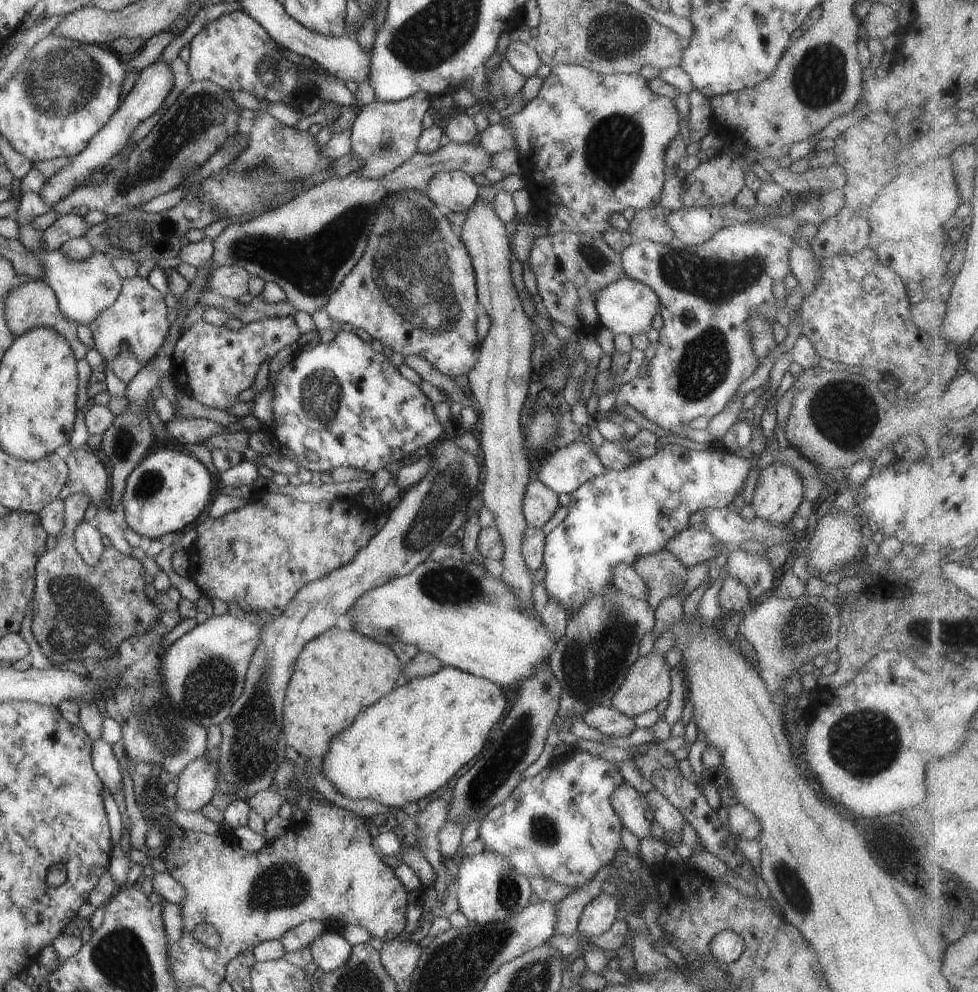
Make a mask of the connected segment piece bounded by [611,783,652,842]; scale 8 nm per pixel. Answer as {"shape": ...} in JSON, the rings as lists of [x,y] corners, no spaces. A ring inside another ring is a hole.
{"shape":[[[624,784],[612,794],[612,805],[622,825],[636,835],[640,842],[651,836],[652,824],[646,818],[646,804],[631,784]]]}

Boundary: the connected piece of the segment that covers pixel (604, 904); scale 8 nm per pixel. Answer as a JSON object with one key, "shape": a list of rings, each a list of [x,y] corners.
{"shape":[[[600,892],[585,908],[582,912],[580,923],[578,924],[577,932],[584,933],[588,936],[582,936],[582,937],[588,937],[592,935],[600,935],[603,934],[605,931],[608,931],[612,926],[613,923],[616,921],[616,914],[618,914],[619,909],[619,902],[616,897],[612,895],[606,894],[606,892]]]}

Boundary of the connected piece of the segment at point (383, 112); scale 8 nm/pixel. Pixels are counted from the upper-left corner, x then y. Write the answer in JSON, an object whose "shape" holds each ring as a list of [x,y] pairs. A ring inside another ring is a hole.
{"shape":[[[417,91],[406,99],[395,102],[373,101],[360,107],[352,124],[351,154],[360,162],[359,174],[364,179],[378,179],[402,167],[417,152],[417,141],[423,128],[424,116],[433,104],[434,96],[426,91]]]}

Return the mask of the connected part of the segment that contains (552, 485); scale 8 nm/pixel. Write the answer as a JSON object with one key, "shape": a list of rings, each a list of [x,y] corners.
{"shape":[[[579,439],[559,448],[538,465],[534,470],[538,480],[558,495],[571,494],[588,480],[604,475],[608,470],[592,448]]]}

